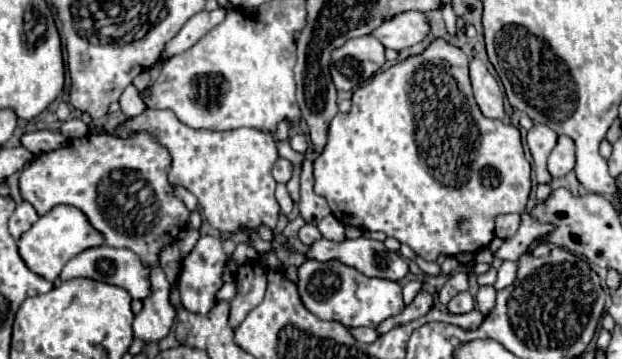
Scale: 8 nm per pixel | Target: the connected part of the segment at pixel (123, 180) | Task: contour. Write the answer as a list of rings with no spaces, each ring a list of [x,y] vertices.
[[[140,131],[126,139],[114,137],[114,135],[86,135],[80,139],[70,139],[68,145],[52,153],[36,155],[34,161],[20,173],[20,195],[24,201],[34,205],[38,215],[46,215],[56,205],[78,207],[88,217],[92,227],[102,233],[104,245],[126,247],[142,259],[144,267],[152,269],[150,295],[142,301],[144,309],[134,319],[134,337],[142,339],[144,343],[158,343],[160,339],[164,339],[170,333],[170,327],[176,317],[176,311],[172,309],[169,301],[171,286],[158,261],[158,253],[162,247],[176,241],[180,229],[188,221],[190,211],[178,197],[174,197],[174,189],[168,183],[170,163],[172,163],[172,157],[166,151],[166,147],[160,145],[152,133]]]

